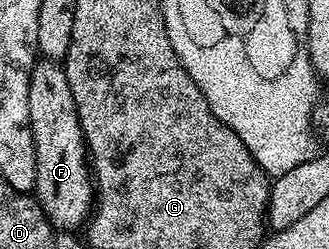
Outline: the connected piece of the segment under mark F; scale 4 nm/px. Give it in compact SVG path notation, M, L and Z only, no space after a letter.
M42 58L35 63L34 69L30 71L28 84L28 110L36 150L36 186L34 187L36 199L42 205L46 219L55 229L74 232L89 221L96 199L96 189L92 179L92 169L88 163L86 139L82 137L82 127L76 114L76 102L68 86L66 69L59 61Z

